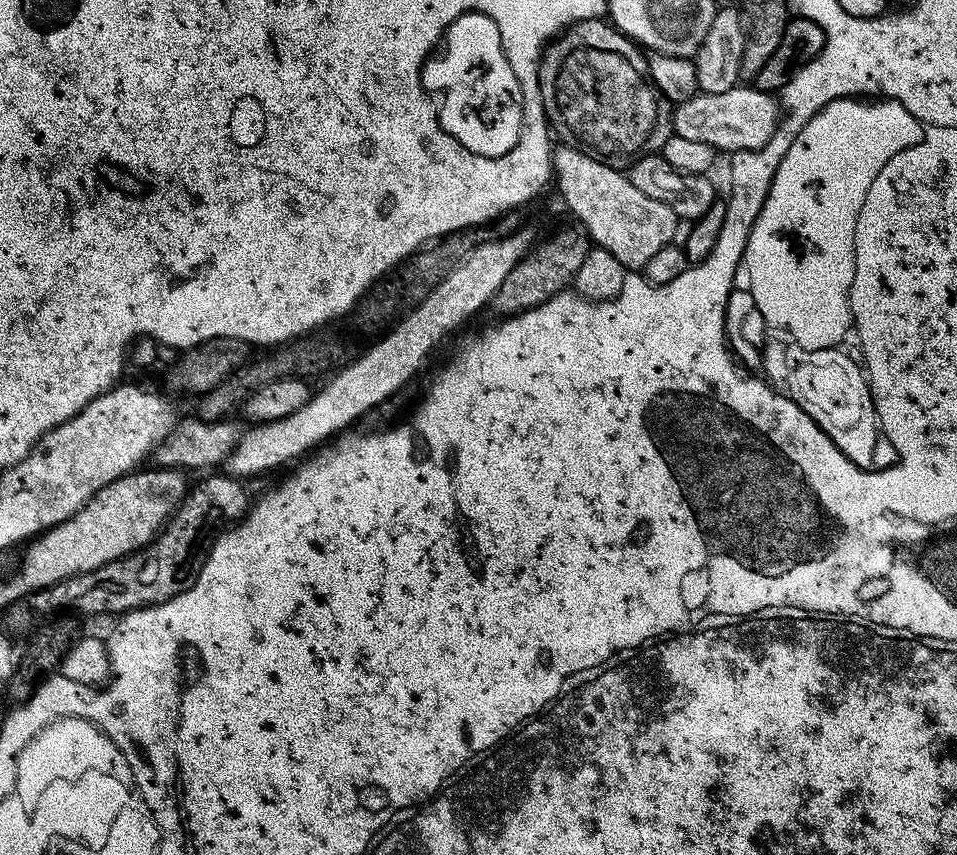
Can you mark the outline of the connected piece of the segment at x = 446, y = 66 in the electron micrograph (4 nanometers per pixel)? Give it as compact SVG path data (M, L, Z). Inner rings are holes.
M467 12L445 30L442 47L424 61L420 85L428 93L436 117L442 118L440 125L448 136L460 141L458 132L462 132L462 142L468 136L490 140L490 134L522 138L526 112L532 105L526 98L525 84L506 58L498 22L490 14Z

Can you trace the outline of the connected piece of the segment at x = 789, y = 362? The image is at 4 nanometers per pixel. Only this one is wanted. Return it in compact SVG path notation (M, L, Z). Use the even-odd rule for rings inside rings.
M872 98L872 99L865 99L862 102L841 102L837 103L833 100L830 101L822 110L821 112L816 112L810 122L807 123L806 126L802 126L802 130L800 133L796 135L794 138L794 142L790 146L790 150L786 150L786 158L782 158L782 162L778 166L778 170L774 174L774 178L772 179L772 185L770 186L770 190L768 191L767 198L764 199L764 205L762 206L762 210L758 214L758 218L754 222L754 226L750 230L750 238L746 242L746 250L744 251L744 258L742 261L742 271L745 276L748 276L750 278L750 287L752 287L753 293L756 296L757 304L760 305L760 308L763 309L762 316L767 317L767 322L770 322L774 325L776 330L778 331L784 331L786 334L790 334L790 338L786 340L784 338L784 364L780 364L780 356L772 356L772 364L768 364L768 370L770 370L770 374L772 374L772 377L770 377L767 380L767 383L771 384L773 388L776 389L778 392L794 392L794 396L804 404L804 412L805 410L810 410L810 414L814 414L814 419L812 420L814 422L814 426L817 427L819 431L821 431L821 435L823 435L823 441L827 445L831 445L831 449L835 452L841 452L841 455L844 455L845 459L848 459L849 462L854 462L855 464L862 464L862 463L870 463L872 464L872 456L874 454L878 454L882 448L890 448L890 440L887 437L887 430L886 426L882 426L882 413L878 410L878 402L875 400L875 391L874 386L871 385L871 379L870 379L870 365L869 365L869 359L866 358L866 353L864 350L864 347L862 346L862 338L860 337L860 332L857 326L857 323L854 322L854 314L850 314L849 312L844 312L842 316L842 320L845 322L850 322L850 326L846 328L846 332L842 334L842 338L838 338L837 329L838 329L838 317L836 318L836 312L838 313L838 310L844 309L844 284L848 284L848 276L851 276L851 268L852 268L852 257L851 257L851 250L852 250L852 220L856 220L856 208L860 208L860 200L864 200L864 188L868 188L868 180L872 180L872 176L876 176L876 168L880 168L880 164L884 164L884 160L887 160L888 158L888 152L895 152L896 148L903 147L904 144L911 144L911 142L914 141L914 139L919 139L919 133L920 128L916 128L916 120L914 119L914 114L910 112L902 104L900 100L890 100L887 98ZM837 338L840 340L840 346L834 346L830 352L828 352L828 358L826 358L826 364L824 364L824 360L818 364L796 364L794 360L792 360L792 352L800 352L802 350L802 346L814 346L814 347L822 347L827 346L831 341L837 340Z

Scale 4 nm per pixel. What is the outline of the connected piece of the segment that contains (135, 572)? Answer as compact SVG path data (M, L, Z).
M216 474L205 475L208 476L205 480L200 480L197 484L195 481L189 487L184 500L172 513L167 524L146 547L114 562L106 562L106 566L98 566L98 570L71 576L54 586L15 600L2 613L2 620L9 628L5 629L12 634L24 631L27 633L45 618L55 618L67 612L81 617L100 616L103 612L123 614L136 608L161 604L190 590L190 586L198 582L198 574L202 574L202 566L212 549L213 540L233 522L245 519L250 507L248 488L244 485L247 483L243 479L229 474L212 475Z

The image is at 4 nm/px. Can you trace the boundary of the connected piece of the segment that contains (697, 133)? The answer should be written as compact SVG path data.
M737 86L726 90L726 94L700 92L689 100L679 101L675 108L671 113L675 135L690 142L702 142L725 154L761 148L772 137L782 119L777 97L755 86Z

